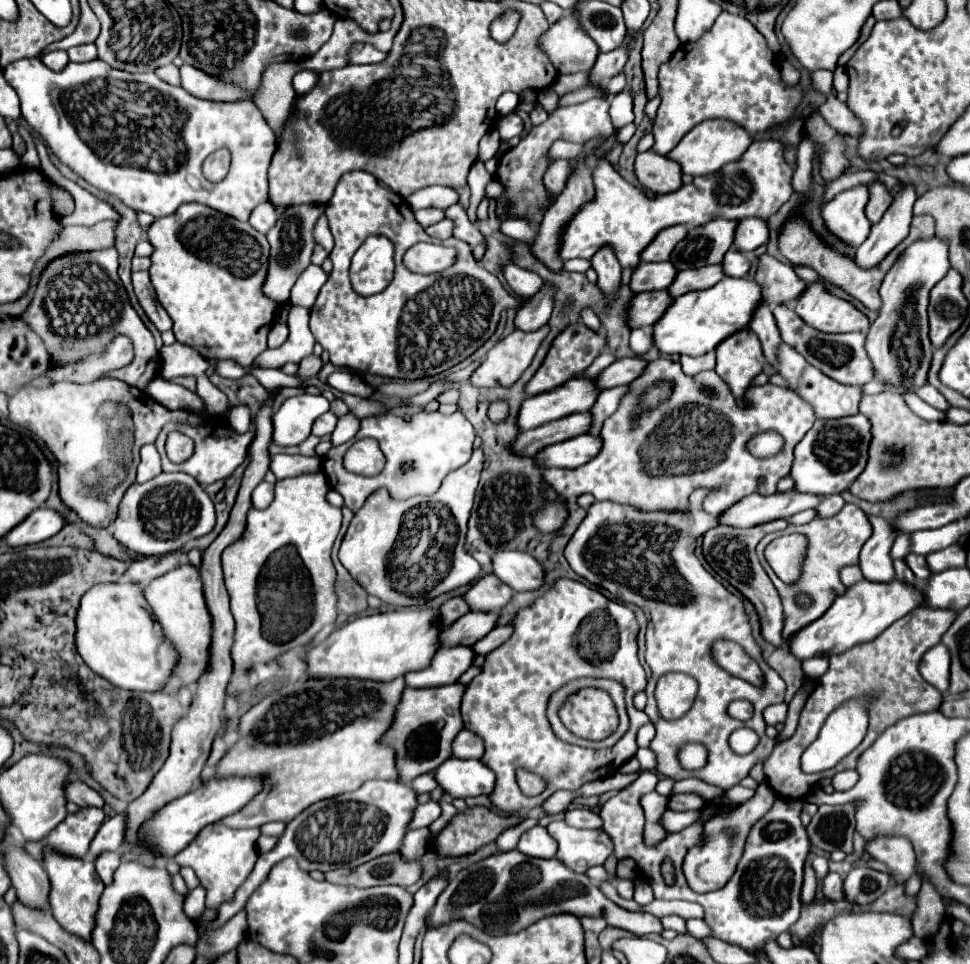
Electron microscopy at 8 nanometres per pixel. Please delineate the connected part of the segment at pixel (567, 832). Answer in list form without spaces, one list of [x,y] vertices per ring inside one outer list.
[[[555,820],[547,830],[559,844],[555,858],[575,872],[585,872],[591,866],[603,864],[615,848],[611,836],[603,828],[579,830],[567,826],[563,820]]]

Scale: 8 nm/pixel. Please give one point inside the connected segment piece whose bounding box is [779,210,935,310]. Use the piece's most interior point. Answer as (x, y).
(799, 243)

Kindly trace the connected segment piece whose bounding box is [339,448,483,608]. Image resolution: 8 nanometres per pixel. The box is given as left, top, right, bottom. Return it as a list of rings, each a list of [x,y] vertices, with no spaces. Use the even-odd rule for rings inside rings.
[[[481,448],[473,452],[471,460],[461,468],[453,470],[441,484],[441,488],[431,496],[413,496],[407,500],[395,500],[385,488],[375,490],[367,502],[355,512],[347,534],[339,548],[339,560],[349,570],[349,574],[363,586],[367,594],[377,596],[381,602],[409,608],[409,606],[423,606],[425,602],[455,590],[459,586],[467,586],[479,578],[481,566],[473,560],[463,544],[467,532],[467,520],[473,506],[475,488],[479,482],[479,474],[483,470],[483,452]]]

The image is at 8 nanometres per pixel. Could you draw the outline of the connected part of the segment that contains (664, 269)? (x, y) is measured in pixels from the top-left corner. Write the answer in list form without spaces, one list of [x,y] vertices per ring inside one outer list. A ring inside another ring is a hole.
[[[641,262],[631,276],[629,288],[637,292],[651,292],[651,290],[665,290],[667,284],[675,278],[677,270],[671,262],[657,262],[657,264],[645,264]]]

